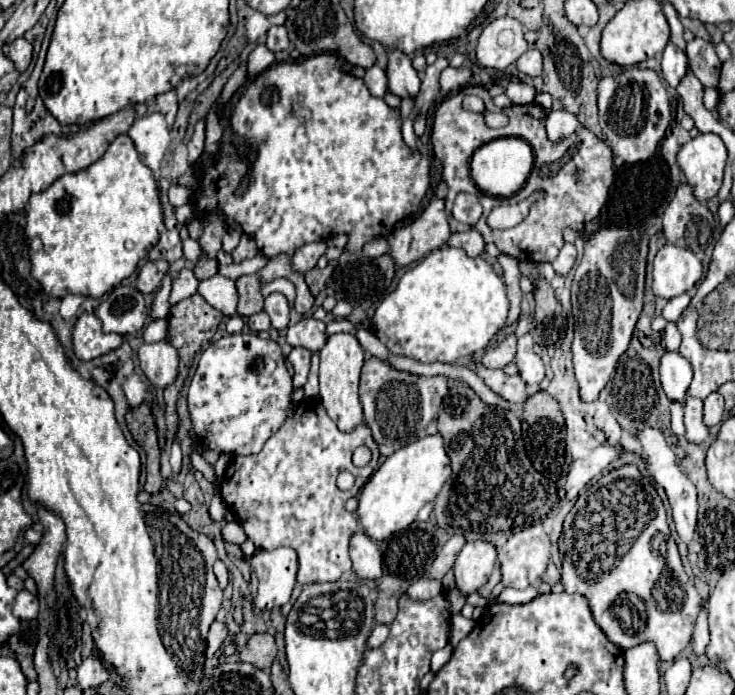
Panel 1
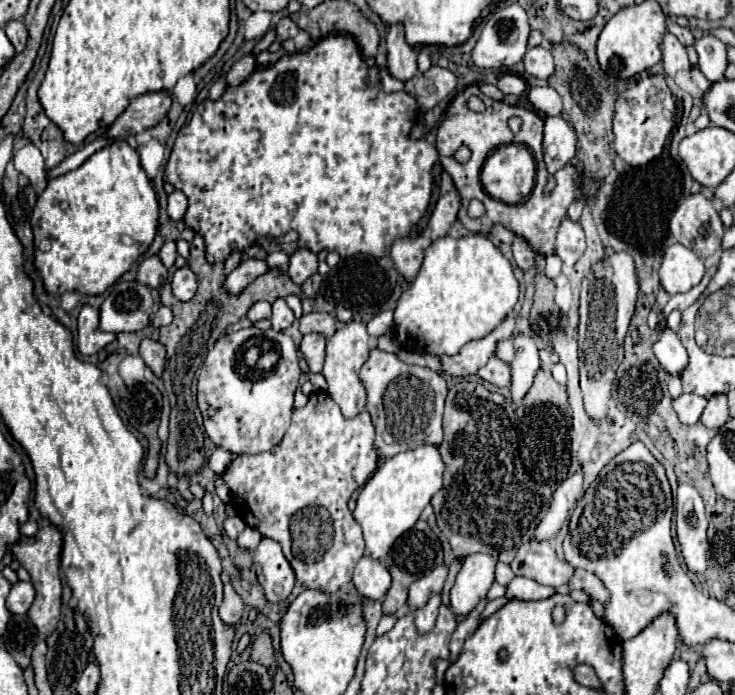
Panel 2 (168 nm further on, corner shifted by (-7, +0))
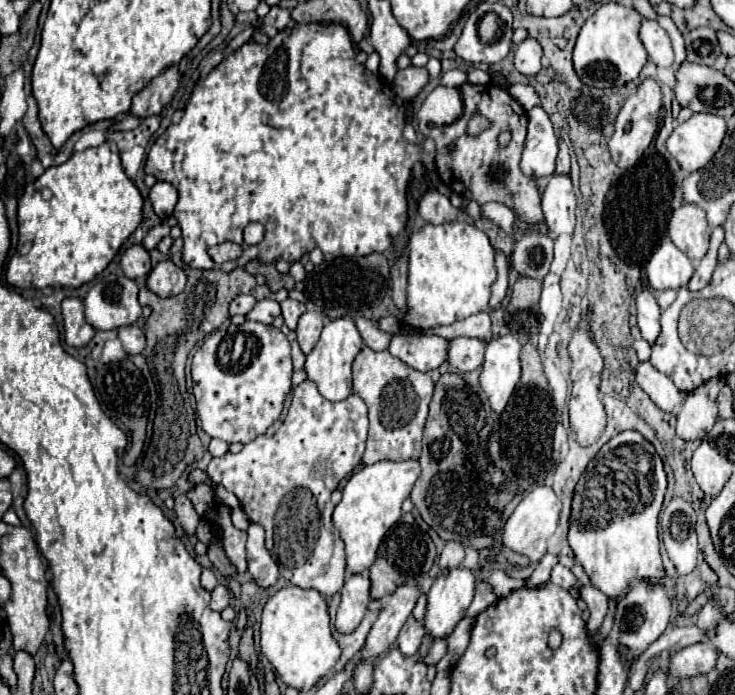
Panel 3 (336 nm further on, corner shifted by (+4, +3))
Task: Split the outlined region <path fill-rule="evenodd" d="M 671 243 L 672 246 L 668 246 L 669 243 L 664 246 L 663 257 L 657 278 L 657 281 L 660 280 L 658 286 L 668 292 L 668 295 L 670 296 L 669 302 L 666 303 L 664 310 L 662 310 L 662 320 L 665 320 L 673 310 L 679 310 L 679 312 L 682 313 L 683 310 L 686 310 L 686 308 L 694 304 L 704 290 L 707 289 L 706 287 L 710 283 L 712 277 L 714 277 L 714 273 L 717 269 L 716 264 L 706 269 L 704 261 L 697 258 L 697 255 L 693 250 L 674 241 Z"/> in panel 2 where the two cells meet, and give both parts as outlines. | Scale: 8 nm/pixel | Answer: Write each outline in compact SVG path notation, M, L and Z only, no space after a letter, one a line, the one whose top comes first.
M672 241L672 246L664 246L657 281L658 286L668 295L681 294L695 288L706 275L703 260L697 258L693 250Z
M716 264L708 268L706 271L706 275L702 277L700 283L698 283L695 288L691 288L690 291L671 295L669 298L669 302L666 303L666 306L664 306L664 310L662 310L662 320L665 320L673 310L679 310L679 312L682 313L683 310L686 310L686 308L694 304L694 302L699 299L699 296L701 296L704 290L707 289L706 287L710 283L712 277L714 277L716 269Z

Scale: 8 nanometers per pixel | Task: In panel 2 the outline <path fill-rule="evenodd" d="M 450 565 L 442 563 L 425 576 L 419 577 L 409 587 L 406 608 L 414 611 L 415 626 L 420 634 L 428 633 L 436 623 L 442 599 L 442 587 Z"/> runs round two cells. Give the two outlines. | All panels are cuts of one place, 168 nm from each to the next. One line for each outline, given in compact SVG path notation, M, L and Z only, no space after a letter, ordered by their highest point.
M442 563L442 565L436 566L431 572L419 577L416 582L413 582L409 587L406 608L411 611L417 610L419 606L423 606L433 594L441 593L442 587L447 579L446 576L448 576L449 573L449 568L449 564Z
M440 593L433 594L423 606L419 606L419 609L413 610L415 626L420 634L428 633L435 625L440 605L443 603L440 595Z

